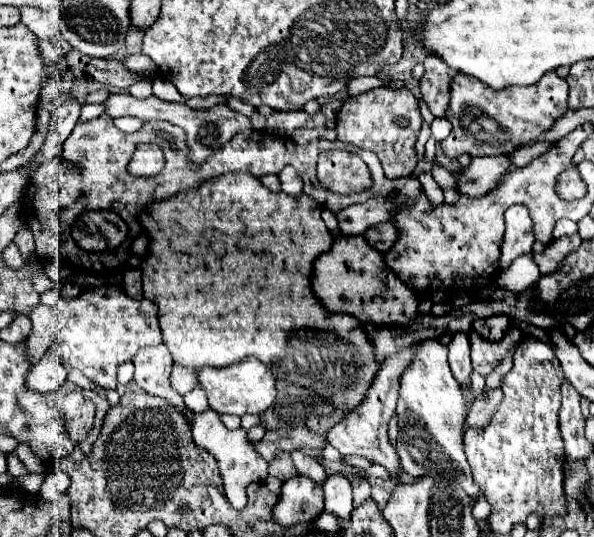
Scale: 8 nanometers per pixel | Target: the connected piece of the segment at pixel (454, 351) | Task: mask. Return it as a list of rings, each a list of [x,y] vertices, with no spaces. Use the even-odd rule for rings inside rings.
[[[467,332],[451,334],[451,342],[447,348],[449,348],[449,364],[451,364],[455,378],[461,384],[469,382],[471,360],[469,360],[469,336],[467,336]]]

